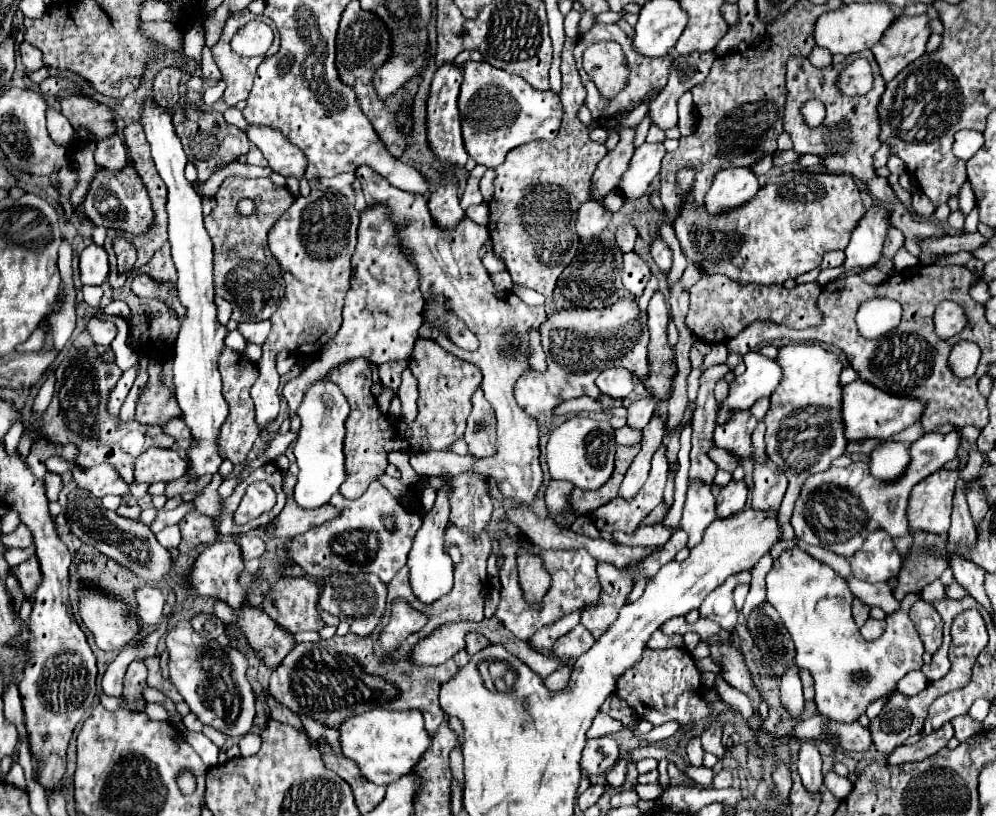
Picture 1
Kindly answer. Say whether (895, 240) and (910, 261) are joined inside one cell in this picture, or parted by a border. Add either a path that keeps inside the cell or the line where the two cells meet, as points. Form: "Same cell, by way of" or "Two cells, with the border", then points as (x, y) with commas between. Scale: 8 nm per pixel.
Two cells, with the border (893, 260), (897, 252), (902, 247), (905, 246)

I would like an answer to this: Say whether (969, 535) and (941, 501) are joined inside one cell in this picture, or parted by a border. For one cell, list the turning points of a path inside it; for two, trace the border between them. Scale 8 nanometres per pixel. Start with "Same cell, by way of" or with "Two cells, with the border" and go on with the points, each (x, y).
Two cells, with the border (947, 534), (948, 530), (950, 529), (950, 516), (952, 513), (952, 502), (956, 482), (960, 479)

